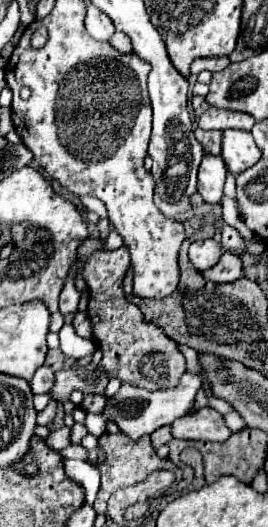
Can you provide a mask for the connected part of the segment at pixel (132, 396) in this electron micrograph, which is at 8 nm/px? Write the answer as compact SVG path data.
M186 372L182 376L180 386L176 386L172 390L164 390L164 392L148 392L148 390L142 390L142 388L132 386L132 384L122 384L122 388L114 396L106 398L106 406L104 406L104 410L100 414L86 412L84 426L88 428L90 434L102 436L106 432L106 424L110 420L130 440L138 440L138 438L142 438L146 434L152 434L160 426L168 426L176 418L184 416L188 412L188 408L194 404L194 398L196 398L196 392L200 390L200 386L202 386L202 380L196 374L190 374L190 372Z

